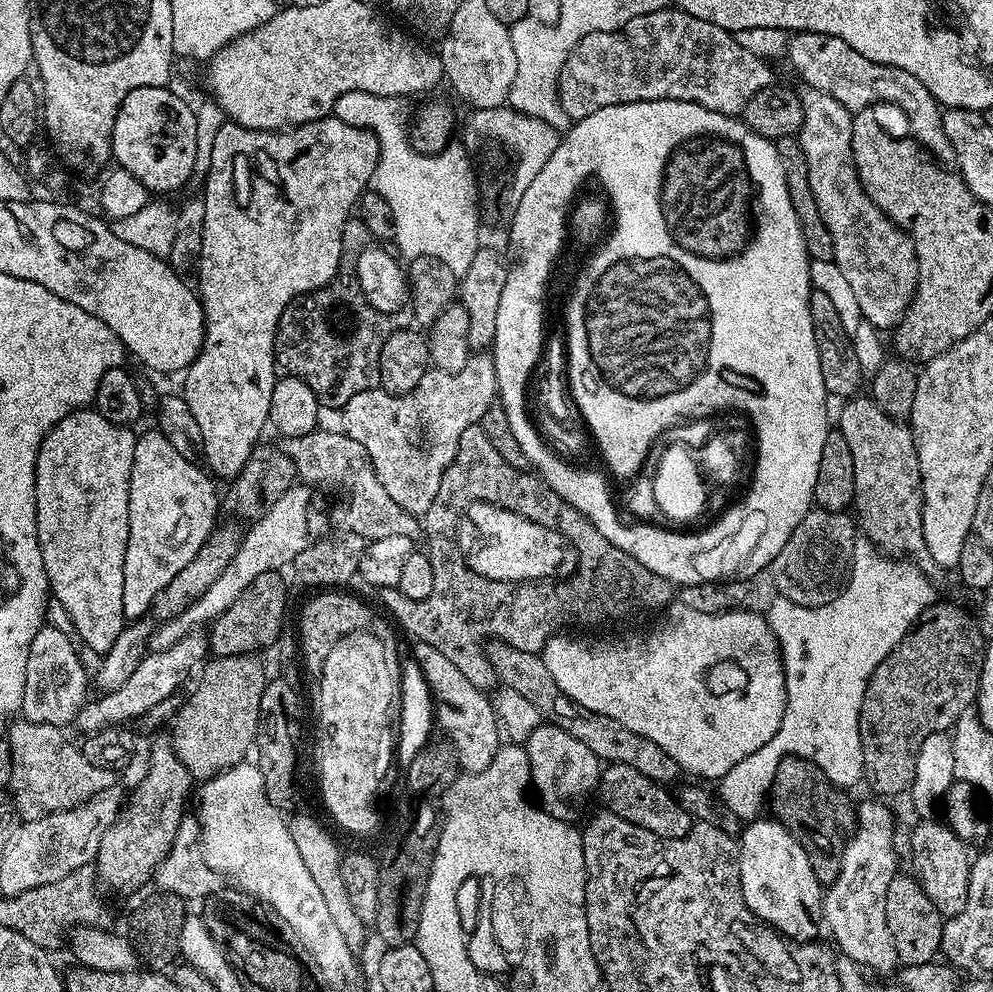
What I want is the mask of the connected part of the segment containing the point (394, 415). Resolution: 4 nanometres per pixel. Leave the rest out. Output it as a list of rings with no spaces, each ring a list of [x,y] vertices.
[[[480,350],[469,358],[460,372],[428,370],[414,390],[405,396],[388,394],[379,386],[362,394],[354,394],[354,398],[350,398],[350,402],[342,409],[344,431],[350,438],[354,438],[354,442],[364,445],[378,481],[382,482],[390,497],[394,498],[402,510],[420,518],[430,506],[430,502],[434,502],[434,494],[438,494],[442,474],[446,474],[450,462],[454,462],[462,430],[466,430],[466,426],[479,424],[482,414],[486,414],[497,396],[494,362],[487,351]]]

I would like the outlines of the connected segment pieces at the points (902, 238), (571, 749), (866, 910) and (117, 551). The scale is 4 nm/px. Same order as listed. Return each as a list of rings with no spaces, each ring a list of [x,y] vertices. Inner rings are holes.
[[[805,87],[800,92],[800,101],[804,117],[798,133],[802,146],[802,154],[806,154],[806,174],[810,178],[810,190],[814,190],[814,202],[818,202],[818,214],[822,214],[822,222],[826,230],[830,230],[832,239],[831,259],[836,259],[836,268],[845,280],[847,291],[858,298],[858,310],[861,317],[877,330],[895,329],[910,306],[912,295],[916,293],[918,282],[918,258],[914,242],[895,222],[862,190],[862,182],[856,173],[854,150],[852,149],[852,118],[842,102],[838,102],[830,94],[817,88]]]
[[[541,722],[523,745],[529,758],[530,784],[536,787],[539,807],[546,814],[567,824],[576,824],[584,812],[588,795],[597,791],[600,783],[602,762],[590,750],[590,746],[578,742],[574,734],[559,728],[557,724]]]
[[[871,798],[858,808],[856,818],[856,831],[851,840],[848,841],[846,850],[842,854],[842,870],[838,878],[827,885],[824,892],[824,914],[823,923],[832,931],[836,939],[835,947],[843,955],[850,957],[853,962],[863,966],[865,969],[873,968],[876,972],[888,972],[892,967],[897,967],[896,951],[894,950],[894,938],[890,938],[890,926],[886,926],[886,886],[890,886],[890,878],[897,876],[896,856],[894,842],[892,841],[892,812],[887,808],[887,803],[879,799]]]
[[[91,407],[80,408],[77,412],[66,414],[62,422],[58,422],[46,434],[42,446],[36,455],[36,501],[38,502],[38,520],[36,529],[38,530],[38,542],[42,550],[42,562],[48,575],[48,587],[51,599],[62,604],[66,613],[70,614],[70,619],[74,624],[74,633],[80,636],[79,643],[89,648],[92,652],[103,654],[118,642],[118,634],[126,626],[124,611],[122,610],[122,570],[126,566],[126,546],[130,538],[130,526],[128,525],[128,515],[130,514],[130,470],[134,466],[134,446],[136,445],[137,433],[131,427],[115,424]]]

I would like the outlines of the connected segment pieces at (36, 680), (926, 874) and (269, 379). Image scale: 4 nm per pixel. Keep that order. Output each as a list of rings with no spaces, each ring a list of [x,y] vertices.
[[[49,626],[40,628],[38,634],[34,634],[30,671],[26,673],[26,686],[22,698],[23,719],[35,724],[57,726],[68,726],[68,723],[72,724],[77,719],[88,696],[86,694],[88,684],[90,688],[90,672],[84,669],[75,647],[77,648],[77,645],[71,635]]]
[[[924,818],[919,821],[920,825],[913,827],[913,868],[916,880],[922,886],[926,898],[934,902],[934,906],[941,916],[957,916],[966,910],[966,898],[970,886],[970,863],[969,849],[964,841],[953,834],[947,823],[936,818]]]
[[[334,114],[324,117],[323,120],[311,120],[309,124],[298,124],[287,130],[279,132],[263,132],[262,130],[250,130],[246,126],[237,124],[235,122],[226,122],[218,130],[218,134],[214,134],[214,150],[210,150],[210,170],[203,177],[204,193],[202,199],[206,206],[206,222],[202,222],[202,250],[198,257],[198,268],[200,264],[200,284],[198,283],[198,295],[200,297],[200,304],[204,307],[204,341],[200,347],[200,352],[194,358],[194,362],[183,373],[184,389],[182,395],[186,406],[190,406],[190,414],[194,414],[194,419],[198,421],[198,430],[202,430],[202,438],[204,439],[204,454],[202,457],[203,463],[206,465],[207,471],[213,477],[228,476],[227,478],[234,478],[242,470],[242,466],[246,466],[246,462],[250,458],[250,454],[261,443],[264,428],[269,427],[268,415],[270,414],[270,394],[274,394],[274,386],[278,379],[278,369],[276,366],[276,326],[280,322],[280,316],[283,314],[288,304],[292,303],[295,298],[307,295],[313,292],[316,288],[323,287],[329,281],[335,280],[338,273],[341,271],[340,255],[342,254],[342,226],[353,215],[354,209],[357,207],[358,201],[364,195],[366,189],[371,185],[372,175],[378,166],[378,158],[380,157],[380,147],[378,146],[378,138],[372,133],[371,128],[359,128],[353,124],[342,122]]]

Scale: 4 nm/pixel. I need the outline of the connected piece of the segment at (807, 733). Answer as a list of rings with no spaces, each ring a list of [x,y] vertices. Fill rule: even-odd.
[[[867,538],[857,539],[856,549],[852,555],[852,570],[840,594],[831,600],[829,604],[823,604],[817,608],[807,608],[806,606],[798,606],[794,602],[778,598],[768,607],[766,619],[768,625],[772,627],[772,633],[776,635],[776,640],[780,643],[780,658],[784,665],[784,685],[786,686],[786,710],[782,718],[782,726],[778,726],[778,734],[774,734],[774,738],[770,738],[770,742],[766,742],[766,746],[762,746],[762,750],[758,750],[754,754],[750,754],[750,758],[742,758],[742,762],[738,762],[738,766],[734,766],[727,774],[718,782],[718,800],[727,811],[733,812],[741,822],[751,822],[761,815],[760,812],[765,811],[766,801],[770,796],[772,787],[772,779],[778,770],[778,766],[782,761],[788,759],[789,756],[797,756],[800,760],[809,760],[818,765],[822,770],[822,774],[826,774],[826,778],[830,778],[833,788],[841,790],[852,790],[856,783],[864,780],[864,763],[862,762],[862,738],[858,730],[858,722],[860,721],[860,711],[862,710],[862,698],[864,691],[868,685],[868,679],[874,674],[874,670],[884,659],[894,650],[894,646],[898,646],[898,642],[902,642],[902,638],[907,632],[919,621],[920,615],[930,607],[937,603],[936,588],[928,581],[928,576],[919,568],[919,563],[913,562],[908,558],[893,558],[879,551],[875,544]]]

